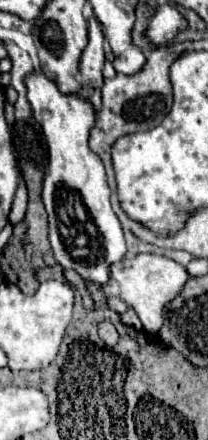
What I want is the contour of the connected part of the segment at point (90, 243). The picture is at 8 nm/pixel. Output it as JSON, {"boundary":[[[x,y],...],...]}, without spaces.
{"boundary":[[[32,72],[26,78],[26,86],[28,86],[28,102],[32,104],[36,122],[44,130],[44,138],[46,138],[48,154],[50,154],[50,164],[48,164],[48,172],[46,172],[44,188],[42,188],[42,200],[44,200],[48,222],[50,222],[52,252],[56,256],[56,262],[62,268],[76,270],[90,284],[106,286],[110,280],[110,264],[120,262],[126,256],[126,242],[124,242],[122,226],[110,208],[110,188],[106,182],[104,164],[88,146],[88,132],[92,130],[92,120],[94,120],[92,104],[88,100],[82,100],[78,94],[64,96],[56,88],[56,84],[50,82],[44,74]]]}

